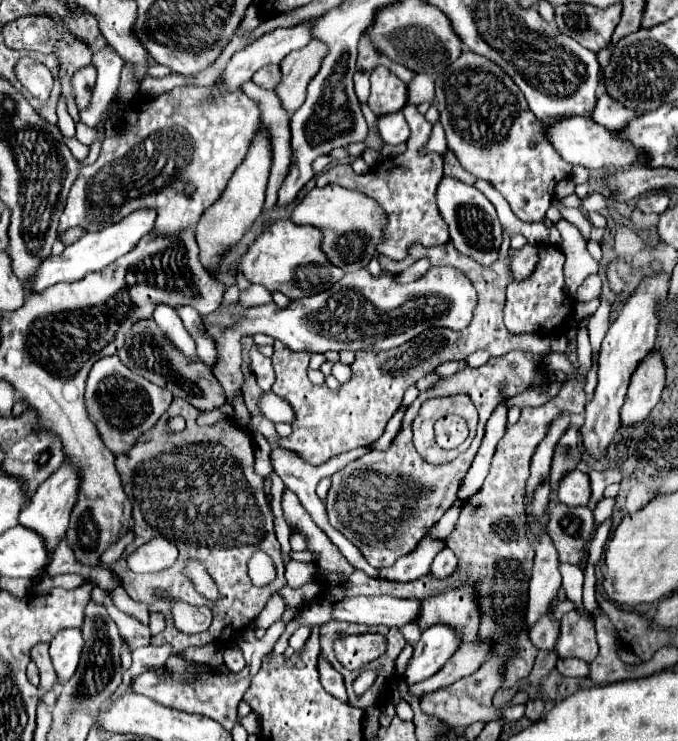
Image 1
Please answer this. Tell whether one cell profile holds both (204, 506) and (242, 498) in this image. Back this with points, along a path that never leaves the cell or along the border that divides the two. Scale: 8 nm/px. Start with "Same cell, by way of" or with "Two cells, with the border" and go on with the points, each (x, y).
Same cell, by way of (239, 491)

